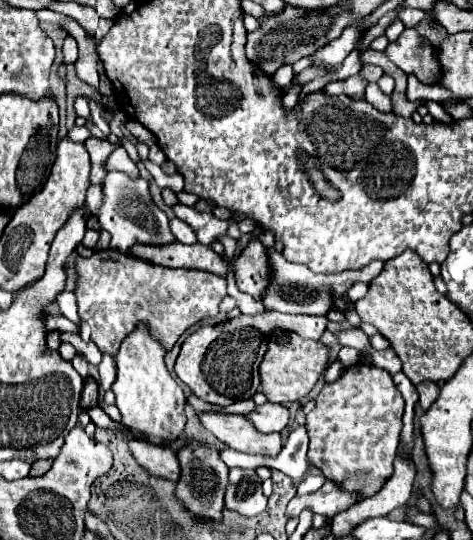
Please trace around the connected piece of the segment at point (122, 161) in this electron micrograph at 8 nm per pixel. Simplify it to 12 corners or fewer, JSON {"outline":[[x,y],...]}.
{"outline":[[118,147],[108,157],[108,172],[124,171],[138,177],[136,163],[124,147]]}

